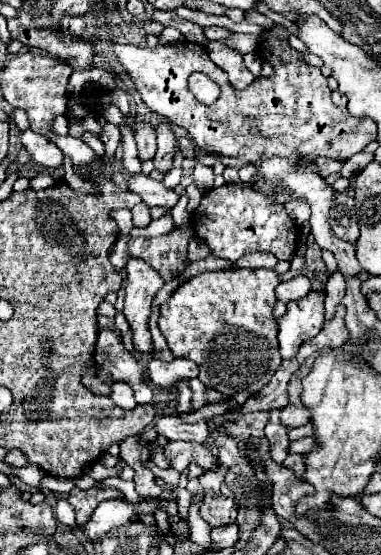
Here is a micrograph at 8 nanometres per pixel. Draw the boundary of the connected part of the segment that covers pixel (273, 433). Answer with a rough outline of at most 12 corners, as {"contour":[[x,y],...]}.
{"contour":[[279,409],[269,411],[265,427],[273,461],[283,463],[289,453],[287,427]]}

